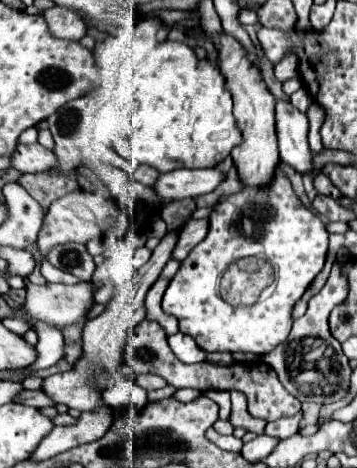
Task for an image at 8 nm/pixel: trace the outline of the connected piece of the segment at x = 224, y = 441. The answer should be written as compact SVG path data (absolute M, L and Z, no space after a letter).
M214 427L208 429L208 439L210 439L214 445L218 445L220 449L224 449L224 451L240 451L240 449L242 449L242 439L220 435Z

